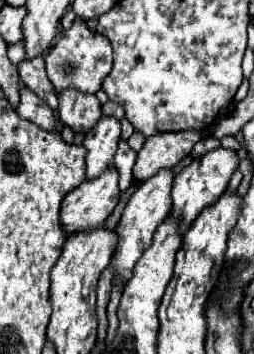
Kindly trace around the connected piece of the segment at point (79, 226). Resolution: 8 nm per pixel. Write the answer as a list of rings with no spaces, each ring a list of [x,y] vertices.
[[[110,166],[100,178],[86,180],[62,200],[60,226],[66,236],[90,232],[104,224],[118,204],[118,172]]]

